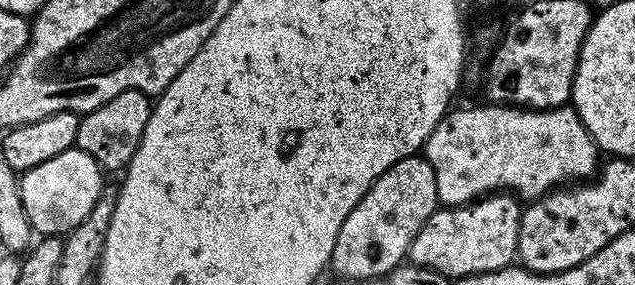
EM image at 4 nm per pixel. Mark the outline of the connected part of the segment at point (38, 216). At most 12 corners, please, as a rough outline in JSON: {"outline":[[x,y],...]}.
{"outline":[[86,152],[19,175],[40,236],[66,236],[106,189]]}

